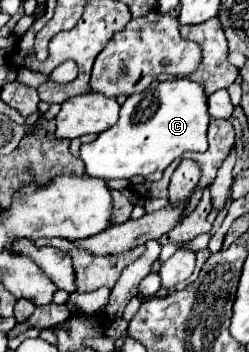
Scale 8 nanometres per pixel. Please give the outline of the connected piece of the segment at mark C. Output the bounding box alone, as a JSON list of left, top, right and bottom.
[80,78,210,180]

